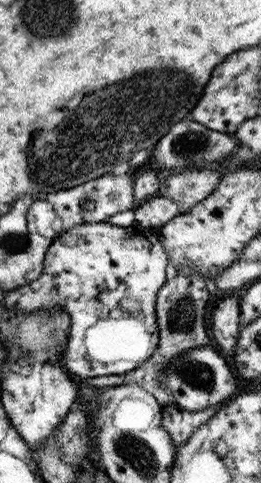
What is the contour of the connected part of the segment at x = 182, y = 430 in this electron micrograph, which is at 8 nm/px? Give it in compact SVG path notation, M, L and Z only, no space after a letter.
M177 403L165 405L163 407L163 421L161 421L161 425L164 426L165 431L167 431L178 448L190 439L191 434L197 428L207 424L220 411L220 408L219 405L214 405L201 411L189 411L183 409Z

